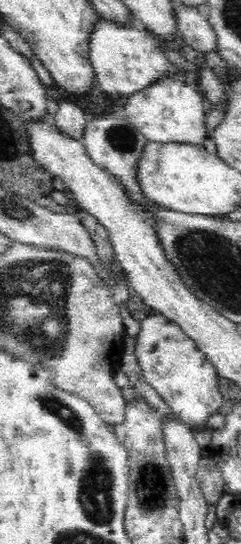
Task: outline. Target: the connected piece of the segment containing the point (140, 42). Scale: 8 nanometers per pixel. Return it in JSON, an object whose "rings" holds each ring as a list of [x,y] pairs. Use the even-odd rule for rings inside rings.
{"rings":[[[99,17],[89,39],[89,58],[96,72],[99,92],[132,95],[167,75],[183,78],[184,73],[161,51],[159,43],[139,24],[115,23]]]}

